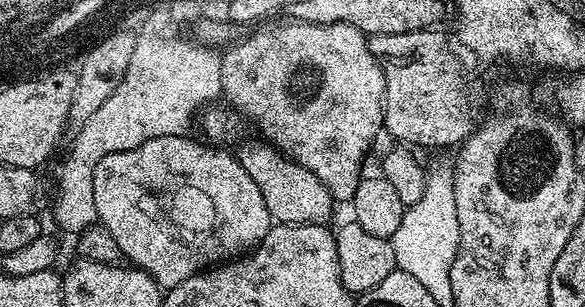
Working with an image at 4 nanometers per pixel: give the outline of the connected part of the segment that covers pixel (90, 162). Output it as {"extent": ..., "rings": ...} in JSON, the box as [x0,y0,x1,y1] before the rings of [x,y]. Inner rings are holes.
{"extent":[54,16,222,234],"rings":[[[154,16],[150,24],[138,30],[137,49],[133,64],[126,80],[112,90],[112,95],[92,113],[92,118],[84,122],[73,133],[74,141],[70,144],[70,153],[62,164],[62,177],[58,180],[58,201],[54,204],[54,220],[66,232],[81,234],[85,228],[98,223],[96,214],[96,198],[92,198],[92,174],[96,174],[96,165],[104,154],[116,154],[120,150],[139,148],[152,138],[180,136],[190,129],[190,122],[196,113],[206,105],[213,103],[215,97],[221,95],[222,79],[220,66],[222,57],[217,49],[202,42],[198,44],[182,37],[182,28],[176,21],[166,20],[166,16]]]}

